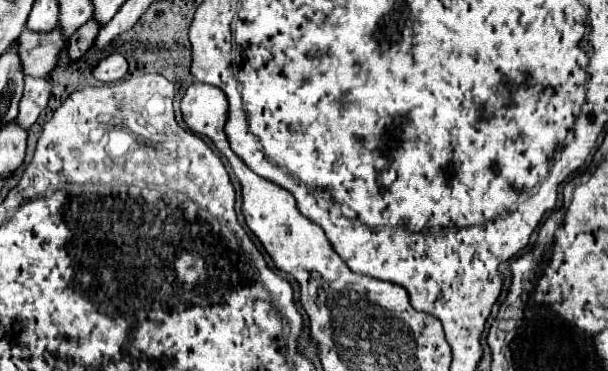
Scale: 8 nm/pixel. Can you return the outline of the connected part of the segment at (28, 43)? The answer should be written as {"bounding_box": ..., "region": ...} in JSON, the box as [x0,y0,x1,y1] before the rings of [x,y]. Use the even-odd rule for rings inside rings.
{"bounding_box":[20,25,68,77],"region":[[[60,25],[50,33],[36,33],[24,29],[20,39],[22,65],[30,77],[48,77],[60,63],[60,53],[68,47],[68,39],[62,35]]]}

